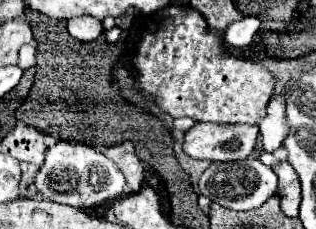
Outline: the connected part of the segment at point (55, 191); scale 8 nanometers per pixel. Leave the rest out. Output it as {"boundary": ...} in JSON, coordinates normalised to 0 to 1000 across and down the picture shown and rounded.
{"boundary":[[[184,616],[171,642],[152,651],[139,721],[114,755],[108,808],[120,843],[133,843],[133,860],[152,878],[272,913],[291,895],[316,895],[329,878],[373,869],[392,843],[399,782],[386,747],[367,729],[367,712],[354,712],[297,642],[234,616]]]}

